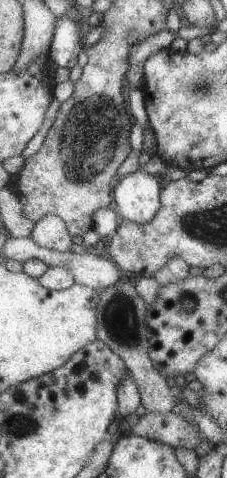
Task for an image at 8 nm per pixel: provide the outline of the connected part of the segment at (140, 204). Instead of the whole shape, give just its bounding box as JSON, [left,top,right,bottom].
[112,167,158,224]

